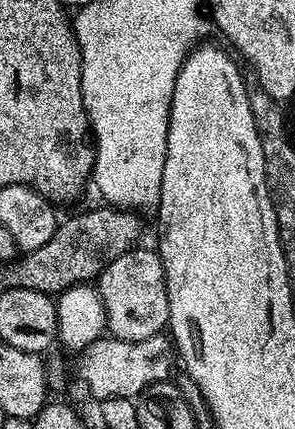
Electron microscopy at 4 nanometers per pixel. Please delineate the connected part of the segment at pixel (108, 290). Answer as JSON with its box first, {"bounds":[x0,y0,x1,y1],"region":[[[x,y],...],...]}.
{"bounds":[97,246,169,341],"region":[[[136,246],[113,260],[97,280],[97,290],[104,305],[106,330],[121,341],[145,341],[168,326],[169,297],[165,269],[158,250],[146,251]]]}

